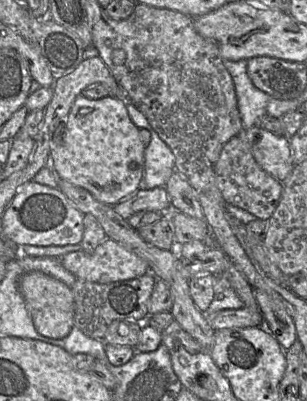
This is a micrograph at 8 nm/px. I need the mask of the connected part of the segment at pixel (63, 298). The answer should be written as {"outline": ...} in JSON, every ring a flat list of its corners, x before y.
{"outline":[[39,271,23,274,18,280,18,287,39,334,53,339,62,339,69,335,75,325,72,288]]}

